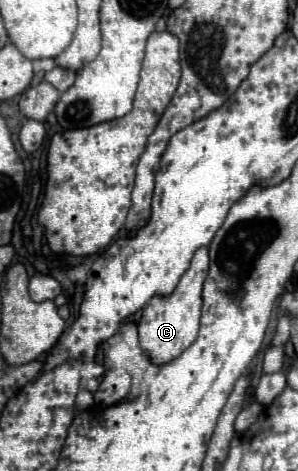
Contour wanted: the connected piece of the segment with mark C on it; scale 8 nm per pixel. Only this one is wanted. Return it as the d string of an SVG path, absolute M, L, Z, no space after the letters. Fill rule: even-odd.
M199 247L193 255L191 267L183 273L183 277L177 283L175 291L167 297L155 295L145 305L141 321L139 321L139 343L141 343L141 349L151 357L153 363L173 361L197 339L201 305L203 305L201 289L203 289L203 281L207 277L207 271L209 271L209 249Z

